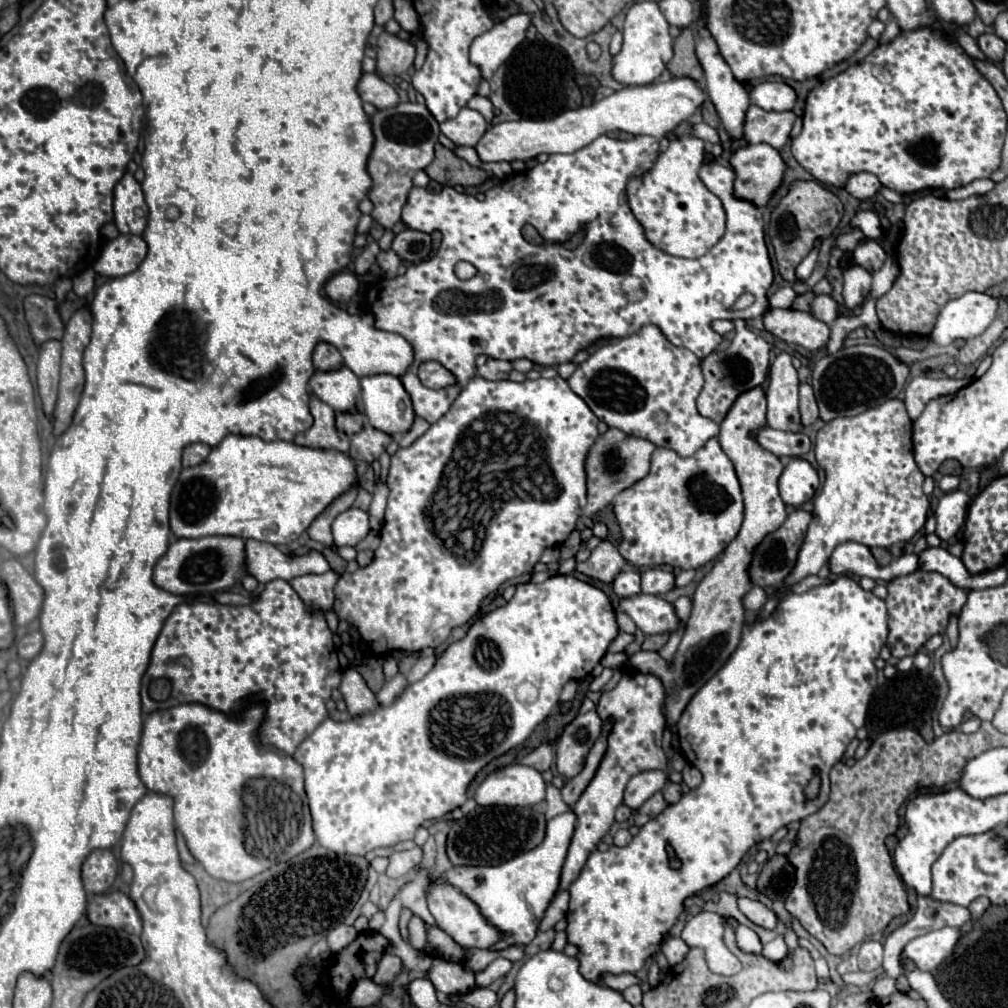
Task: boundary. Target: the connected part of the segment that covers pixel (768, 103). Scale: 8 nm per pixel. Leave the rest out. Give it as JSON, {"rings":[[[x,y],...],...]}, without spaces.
{"rings":[[[763,81],[753,87],[751,103],[767,111],[789,111],[795,107],[795,91],[783,81]]]}

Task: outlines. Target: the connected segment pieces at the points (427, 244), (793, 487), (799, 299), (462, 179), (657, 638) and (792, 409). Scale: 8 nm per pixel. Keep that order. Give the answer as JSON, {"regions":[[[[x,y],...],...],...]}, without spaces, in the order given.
{"regions":[[[[405,229],[395,235],[391,249],[407,263],[419,263],[431,253],[431,237],[421,231]]],[[[801,457],[791,459],[779,477],[779,493],[787,505],[801,507],[811,501],[819,487],[819,475],[813,465]]],[[[809,291],[809,293],[801,293],[795,297],[791,309],[795,311],[805,311],[805,313],[811,313],[811,303],[815,299],[815,291]]],[[[441,143],[435,145],[435,159],[425,169],[425,173],[429,175],[429,179],[433,179],[441,185],[461,185],[461,187],[481,185],[487,179],[483,169],[473,167],[465,159],[455,157]]],[[[651,635],[651,637],[645,637],[643,649],[645,651],[659,651],[665,645],[667,639],[669,639],[669,635]]],[[[779,353],[769,367],[767,425],[781,431],[801,431],[799,375],[789,353]]]]}

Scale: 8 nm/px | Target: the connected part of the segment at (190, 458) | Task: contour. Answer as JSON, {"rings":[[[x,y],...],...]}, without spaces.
{"rings":[[[193,443],[189,447],[185,447],[183,451],[183,467],[193,467],[199,465],[207,455],[209,455],[211,447],[205,443]]]}

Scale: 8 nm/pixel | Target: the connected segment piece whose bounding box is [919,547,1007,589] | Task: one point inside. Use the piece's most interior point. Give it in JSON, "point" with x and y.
{"point":[938,559]}

